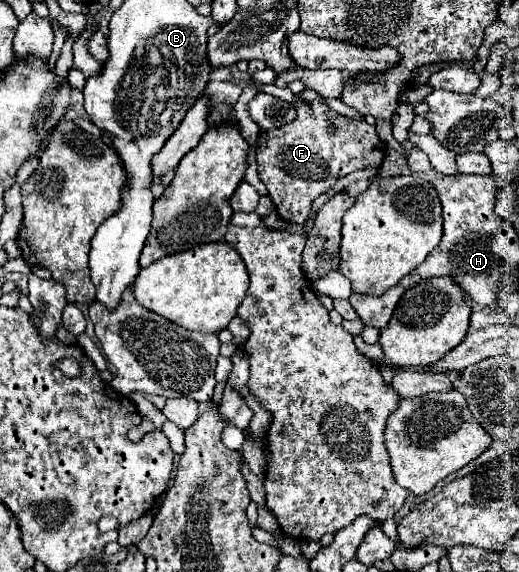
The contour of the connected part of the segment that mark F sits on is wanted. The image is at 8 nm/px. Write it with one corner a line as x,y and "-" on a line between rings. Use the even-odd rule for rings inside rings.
323,102
299,104
299,118
295,122
285,124
275,130
261,130
261,134
257,138
259,180
269,190
269,196
275,202
279,216
291,224
305,224
311,202
319,194
325,194
339,178
343,178
359,168
379,166
383,158
385,158
383,142
379,140
375,126
369,126
365,120
347,120
333,110
327,110
327,106

